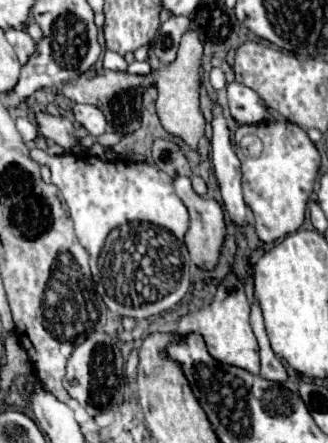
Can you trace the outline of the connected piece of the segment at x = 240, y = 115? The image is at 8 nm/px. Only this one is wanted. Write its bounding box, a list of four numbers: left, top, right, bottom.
[227,83,269,123]

